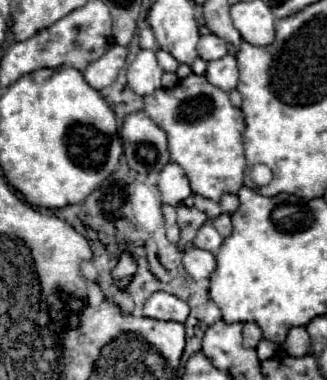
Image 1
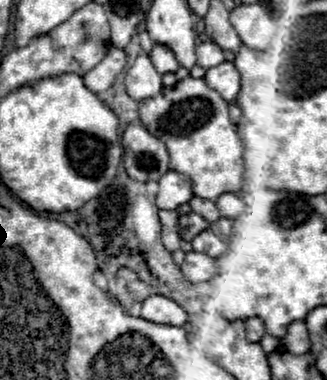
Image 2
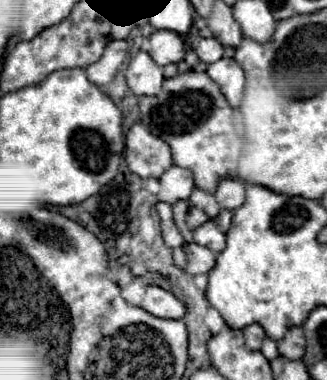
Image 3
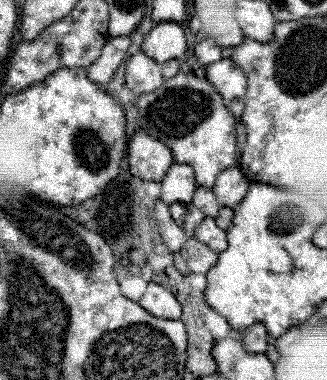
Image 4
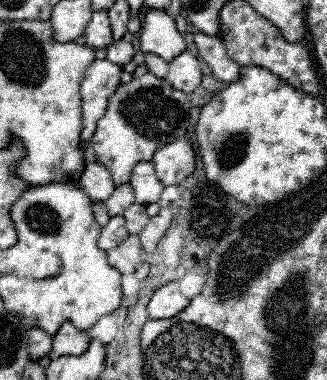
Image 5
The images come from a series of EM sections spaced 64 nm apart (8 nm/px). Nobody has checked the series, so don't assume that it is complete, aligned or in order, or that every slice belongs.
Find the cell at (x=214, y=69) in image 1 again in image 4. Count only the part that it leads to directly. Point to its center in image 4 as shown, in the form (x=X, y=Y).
(x=223, y=75)

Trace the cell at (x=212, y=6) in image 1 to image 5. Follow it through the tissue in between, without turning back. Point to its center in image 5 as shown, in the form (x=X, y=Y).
(x=97, y=32)

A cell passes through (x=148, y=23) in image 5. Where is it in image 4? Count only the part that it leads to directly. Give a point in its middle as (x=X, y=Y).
(x=167, y=42)

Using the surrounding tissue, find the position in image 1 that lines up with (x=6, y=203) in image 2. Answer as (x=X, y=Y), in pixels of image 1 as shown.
(x=8, y=197)

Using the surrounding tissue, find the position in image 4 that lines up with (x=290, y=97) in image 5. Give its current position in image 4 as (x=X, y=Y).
(x=36, y=97)

